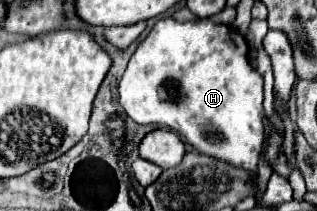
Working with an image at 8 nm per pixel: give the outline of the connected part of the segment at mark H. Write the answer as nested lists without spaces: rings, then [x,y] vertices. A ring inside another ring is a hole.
[[[162,18],[156,22],[150,34],[138,44],[120,80],[120,104],[134,122],[168,126],[200,154],[218,158],[234,168],[244,170],[250,180],[256,178],[260,150],[264,144],[262,102],[262,76],[250,66],[246,38],[236,34],[232,26],[214,24],[208,18],[198,22],[176,22],[174,18]]]

